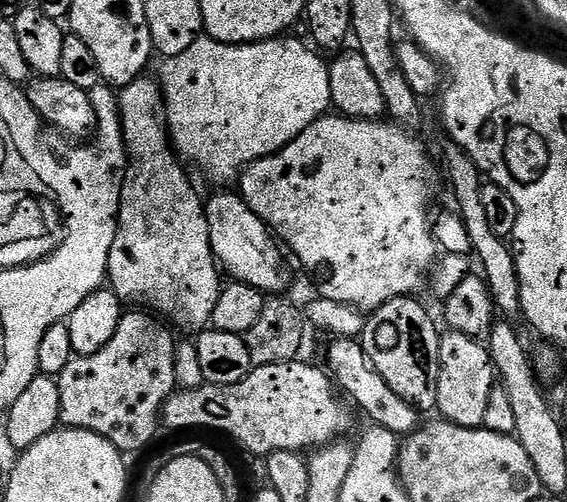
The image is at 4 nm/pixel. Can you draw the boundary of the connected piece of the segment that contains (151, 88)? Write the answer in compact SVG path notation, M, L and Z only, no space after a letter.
M147 78L134 79L117 95L129 162L123 176L119 228L109 253L107 279L110 290L124 304L146 309L176 328L199 333L213 317L221 271L211 250L204 196L199 196L191 184L169 138L160 80Z

